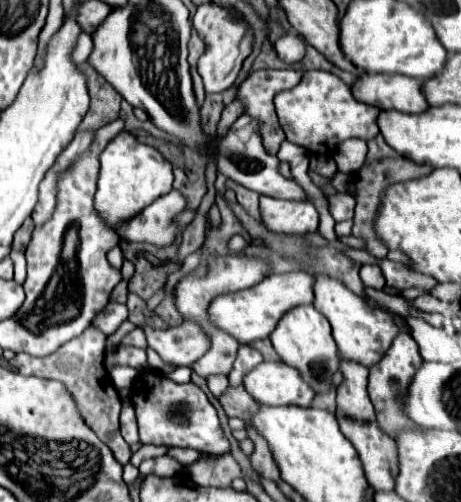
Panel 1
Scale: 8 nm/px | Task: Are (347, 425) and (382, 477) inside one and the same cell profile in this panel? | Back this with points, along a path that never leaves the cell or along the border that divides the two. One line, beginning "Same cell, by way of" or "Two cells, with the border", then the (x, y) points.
Same cell, by way of (380, 475)

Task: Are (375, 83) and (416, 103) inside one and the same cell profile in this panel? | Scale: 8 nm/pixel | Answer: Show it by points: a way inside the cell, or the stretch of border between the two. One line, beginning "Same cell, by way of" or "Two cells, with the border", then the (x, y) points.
Same cell, by way of (391, 87)

